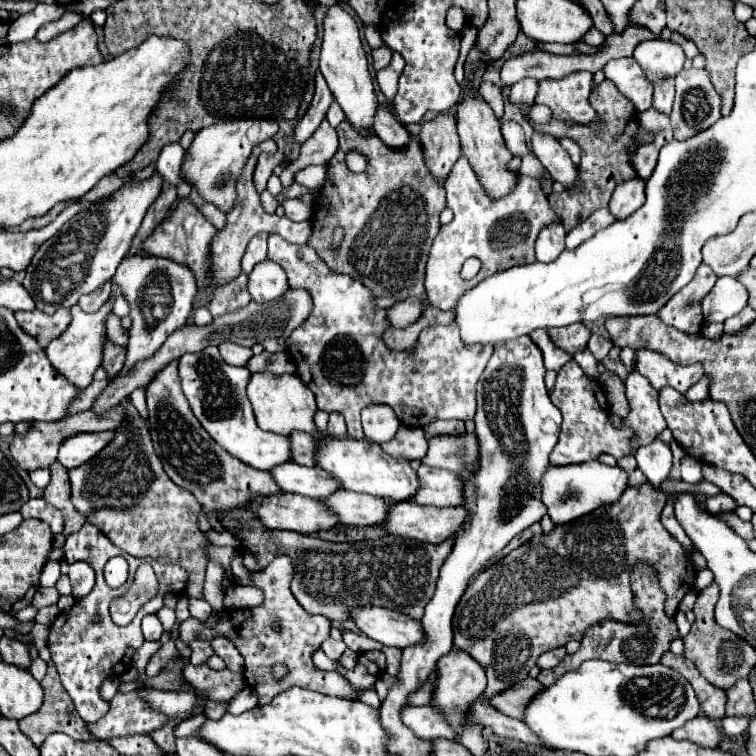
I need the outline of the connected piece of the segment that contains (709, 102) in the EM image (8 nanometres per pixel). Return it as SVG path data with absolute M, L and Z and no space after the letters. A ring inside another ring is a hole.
M688 69L676 77L676 99L670 113L674 139L690 139L720 119L720 95L714 91L706 69Z

